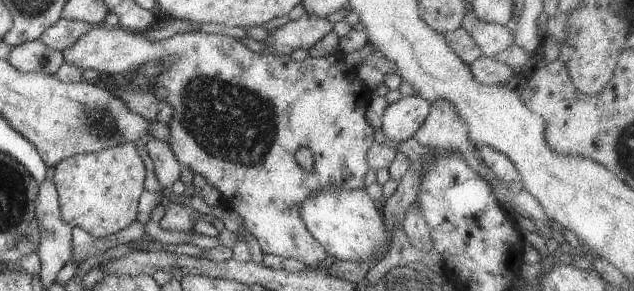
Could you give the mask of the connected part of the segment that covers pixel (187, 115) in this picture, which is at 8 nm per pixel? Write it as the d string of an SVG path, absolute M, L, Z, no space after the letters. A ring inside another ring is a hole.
M91 25L91 30L85 32L71 48L65 48L62 51L64 62L75 64L81 70L89 70L93 68L100 72L100 75L123 74L123 76L131 76L135 72L139 72L139 68L147 66L149 62L159 64L165 62L167 58L173 58L173 64L169 68L163 68L161 74L157 74L151 80L151 86L156 95L161 100L167 102L167 106L173 110L173 118L169 122L169 138L172 137L172 151L175 153L177 160L183 167L191 168L195 173L201 174L206 182L215 186L221 193L221 205L239 215L239 220L243 222L243 226L257 238L262 252L265 256L277 256L283 260L297 260L307 267L320 268L325 266L331 259L325 250L325 247L313 238L313 235L307 230L305 222L301 220L301 206L307 198L315 196L317 190L323 188L345 188L345 190L353 190L353 188L362 188L365 184L365 174L370 169L367 164L367 152L373 144L375 136L373 136L374 128L366 118L370 94L366 86L359 80L357 76L358 67L349 66L339 50L331 52L325 57L312 58L306 57L301 62L294 62L290 56L275 56L274 54L257 53L249 50L243 45L237 37L220 35L218 33L205 33L201 31L177 33L170 38L158 42L150 42L147 38L140 38L136 32L125 32L120 26L111 27L106 25ZM306 147L311 150L314 158L314 168L311 172L307 172L305 168L301 168L295 158L295 154L299 148Z

